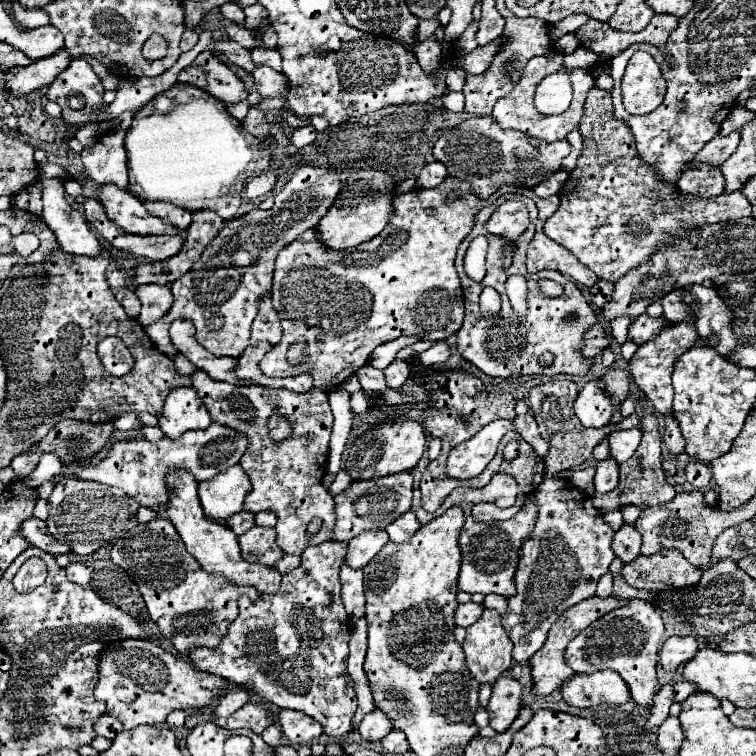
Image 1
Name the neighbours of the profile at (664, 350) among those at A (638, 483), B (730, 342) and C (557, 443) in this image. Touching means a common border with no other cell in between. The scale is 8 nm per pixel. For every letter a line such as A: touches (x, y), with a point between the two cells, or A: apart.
A: touches (655, 410)
B: touches (686, 319)
C: apart

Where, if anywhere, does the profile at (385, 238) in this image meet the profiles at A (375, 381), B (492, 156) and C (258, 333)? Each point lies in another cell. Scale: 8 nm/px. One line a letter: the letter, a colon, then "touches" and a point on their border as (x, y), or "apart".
A: touches (360, 367)
B: touches (469, 186)
C: touches (278, 317)

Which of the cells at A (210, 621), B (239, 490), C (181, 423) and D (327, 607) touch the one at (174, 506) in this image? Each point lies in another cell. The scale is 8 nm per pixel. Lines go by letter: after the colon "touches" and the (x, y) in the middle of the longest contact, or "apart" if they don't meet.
A: touches (201, 566)
B: touches (202, 507)
C: apart
D: touches (274, 591)

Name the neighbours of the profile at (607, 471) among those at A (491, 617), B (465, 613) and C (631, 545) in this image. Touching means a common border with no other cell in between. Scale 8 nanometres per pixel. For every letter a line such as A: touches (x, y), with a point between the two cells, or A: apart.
A: apart
B: apart
C: apart

